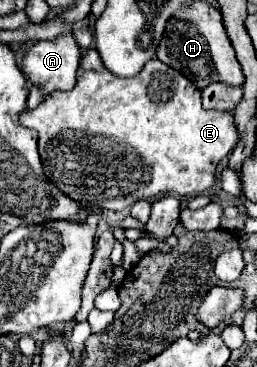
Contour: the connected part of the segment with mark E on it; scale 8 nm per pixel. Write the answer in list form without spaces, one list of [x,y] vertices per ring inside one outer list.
[[[96,48],[84,52],[74,90],[52,92],[38,108],[26,108],[20,114],[20,124],[38,132],[38,152],[46,178],[68,198],[92,210],[124,210],[136,200],[172,192],[184,198],[194,196],[194,192],[200,194],[214,186],[218,162],[238,140],[234,116],[230,112],[204,110],[200,90],[174,68],[152,58],[138,76],[116,78],[100,62]]]

